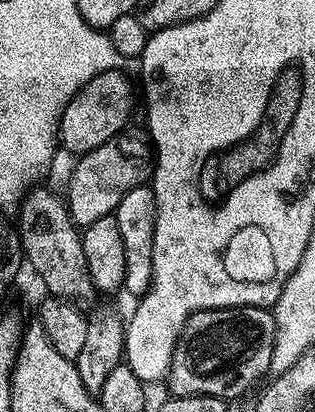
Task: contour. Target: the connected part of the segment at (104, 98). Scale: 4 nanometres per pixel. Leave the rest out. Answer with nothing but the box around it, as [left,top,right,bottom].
[58,68,136,154]

